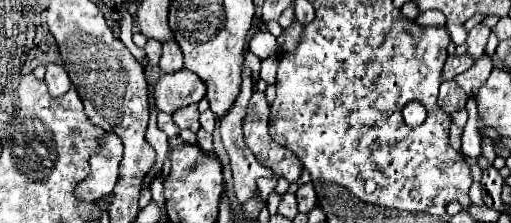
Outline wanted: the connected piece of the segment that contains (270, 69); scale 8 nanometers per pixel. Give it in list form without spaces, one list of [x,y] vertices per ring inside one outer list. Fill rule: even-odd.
[[[277,56],[267,58],[267,60],[261,64],[261,80],[265,80],[267,84],[275,84],[277,64],[279,64],[279,58],[277,58]]]

